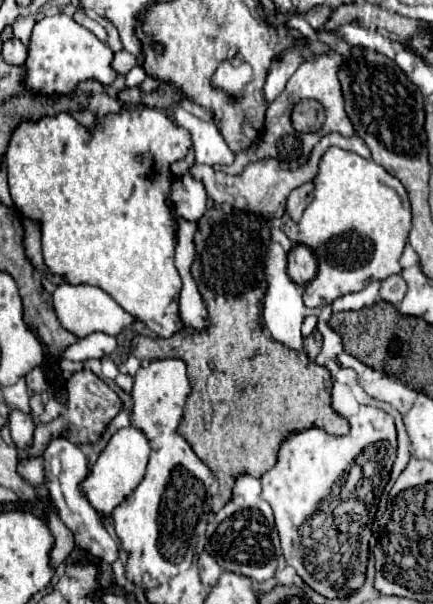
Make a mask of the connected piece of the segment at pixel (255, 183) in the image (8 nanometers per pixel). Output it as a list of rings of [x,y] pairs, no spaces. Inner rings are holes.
[[[331,132],[331,134],[325,134],[317,142],[317,146],[311,150],[309,162],[305,162],[305,166],[299,166],[297,170],[283,170],[277,160],[269,158],[269,162],[251,162],[243,170],[243,174],[239,174],[239,176],[229,176],[225,172],[213,170],[211,166],[199,166],[199,164],[195,164],[191,168],[191,174],[205,184],[209,198],[213,198],[217,204],[227,202],[227,204],[231,204],[235,208],[241,208],[241,210],[249,210],[249,212],[255,212],[255,214],[261,214],[261,216],[267,216],[267,218],[279,218],[285,212],[285,198],[287,198],[287,194],[293,188],[303,186],[303,184],[307,184],[307,182],[311,182],[315,178],[317,166],[319,166],[319,158],[323,156],[323,152],[329,146],[339,146],[339,148],[349,150],[349,152],[355,152],[355,154],[359,154],[363,158],[371,158],[369,148],[361,142],[359,136],[353,134],[353,136],[345,138],[345,136],[337,134],[337,132]]]

